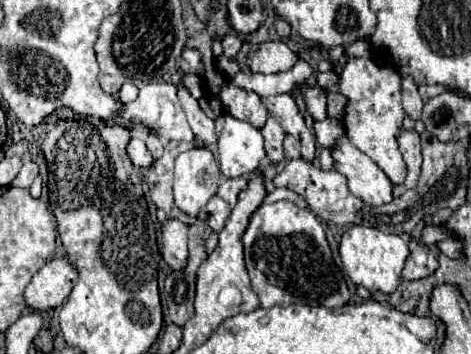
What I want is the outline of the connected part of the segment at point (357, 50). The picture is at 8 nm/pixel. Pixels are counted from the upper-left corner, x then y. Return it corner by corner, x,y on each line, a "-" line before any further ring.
358,40
356,43
352,44
350,47
345,49
345,54
349,58
364,56
365,58
370,58
372,56
372,50
370,44
365,40

